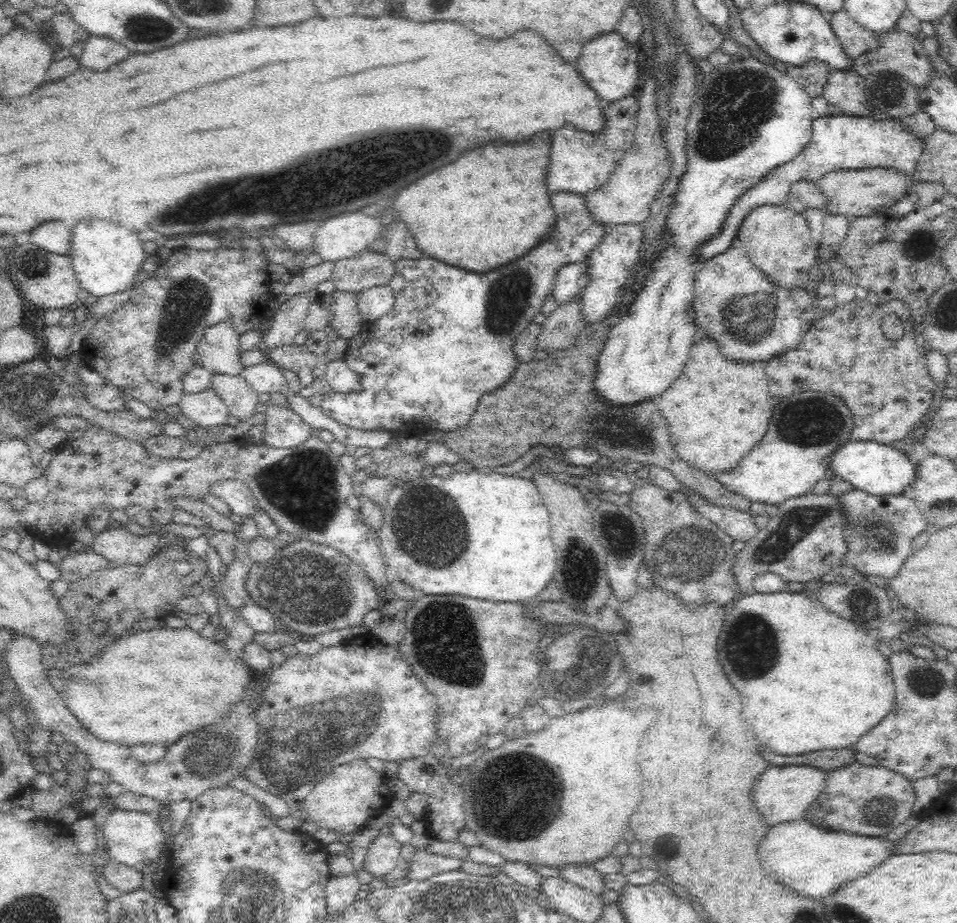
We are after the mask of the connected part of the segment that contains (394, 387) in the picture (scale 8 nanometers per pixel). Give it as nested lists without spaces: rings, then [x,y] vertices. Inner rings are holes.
[[[556,194],[552,196],[552,208],[556,222],[546,240],[524,258],[520,256],[520,260],[512,260],[500,268],[475,273],[428,256],[418,260],[400,259],[394,264],[395,270],[404,277],[406,287],[395,294],[395,304],[388,314],[378,321],[370,321],[370,326],[366,326],[360,336],[349,340],[350,348],[343,358],[348,369],[358,375],[360,389],[345,393],[324,389],[320,407],[325,416],[360,431],[403,431],[402,424],[412,430],[412,422],[420,424],[420,428],[435,428],[445,434],[466,429],[478,400],[506,384],[520,364],[513,350],[514,342],[540,313],[553,290],[558,269],[586,260],[609,229],[608,225],[592,219],[583,195]]]

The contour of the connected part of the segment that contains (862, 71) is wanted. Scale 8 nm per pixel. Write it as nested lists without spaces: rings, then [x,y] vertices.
[[[894,26],[888,32],[878,33],[877,40],[878,48],[876,50],[864,52],[852,64],[852,70],[856,71],[860,76],[868,76],[878,71],[892,71],[910,81],[917,89],[922,90],[930,82],[930,78],[936,74],[920,37],[908,34]]]

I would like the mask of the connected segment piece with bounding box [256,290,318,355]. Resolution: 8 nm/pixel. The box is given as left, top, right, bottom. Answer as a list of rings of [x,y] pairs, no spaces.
[[[302,292],[298,296],[290,297],[279,309],[272,314],[272,328],[269,332],[263,332],[263,340],[257,345],[265,354],[278,346],[291,345],[296,335],[303,329],[311,302],[318,293]]]

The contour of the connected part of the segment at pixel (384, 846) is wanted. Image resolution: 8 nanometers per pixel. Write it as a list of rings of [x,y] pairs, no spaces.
[[[383,831],[370,845],[363,860],[363,868],[375,878],[390,874],[398,865],[398,855],[403,848],[387,831]]]

